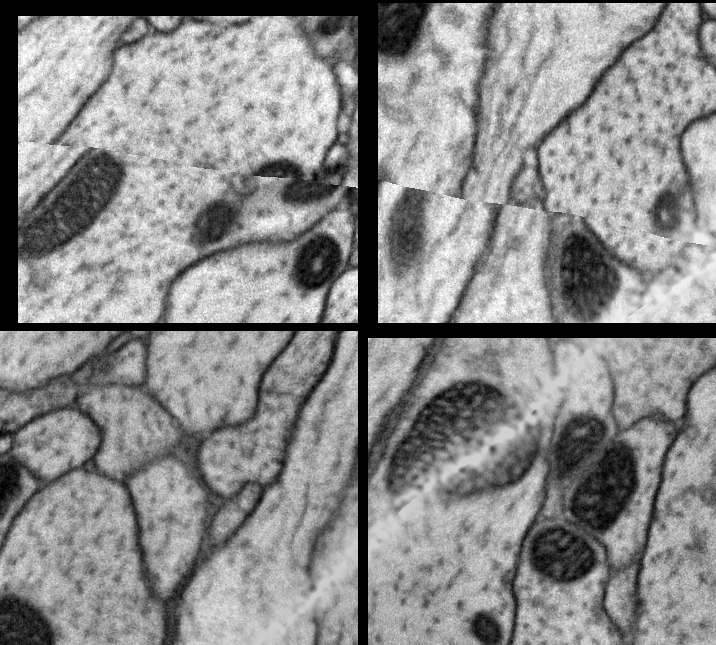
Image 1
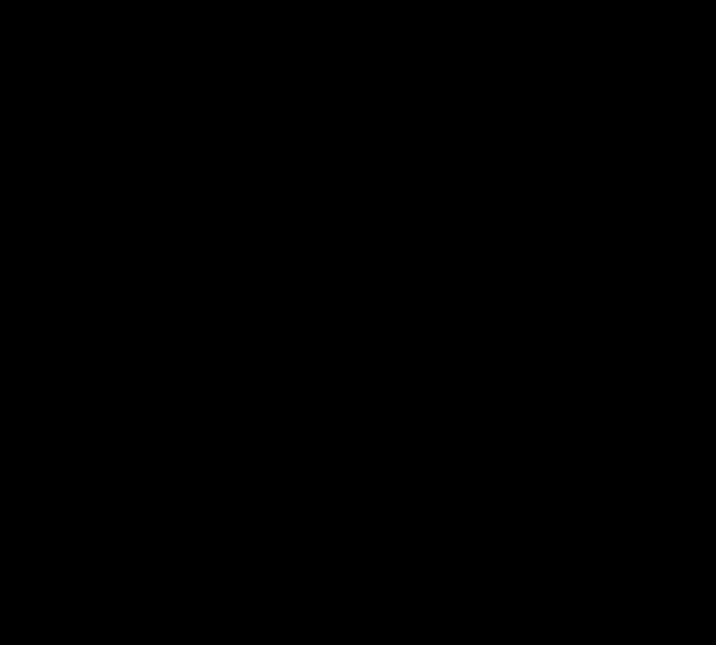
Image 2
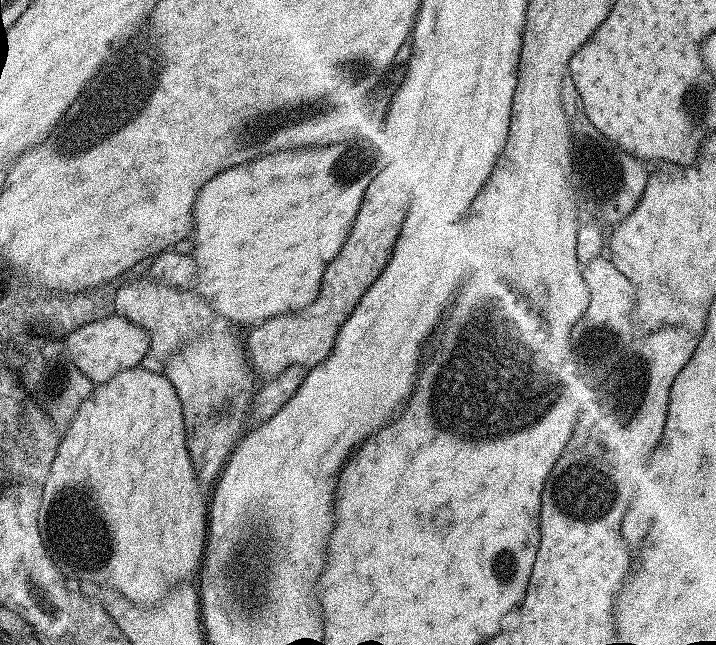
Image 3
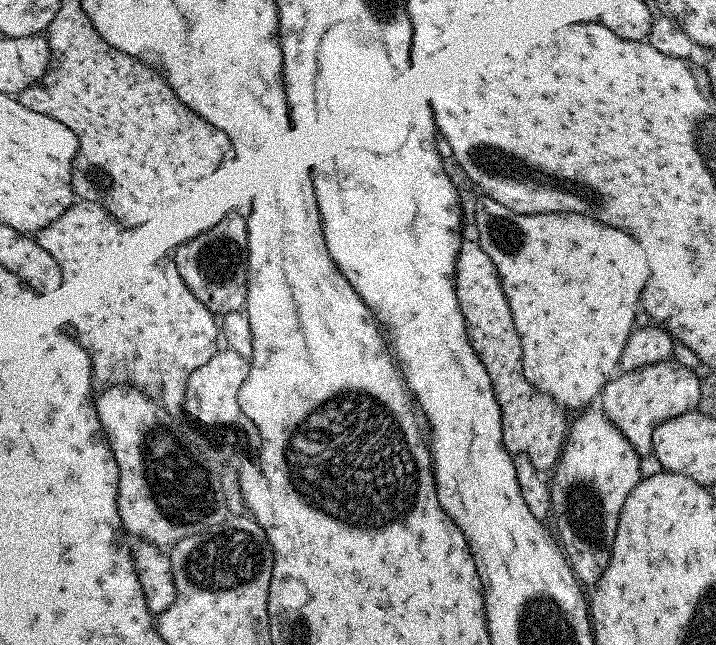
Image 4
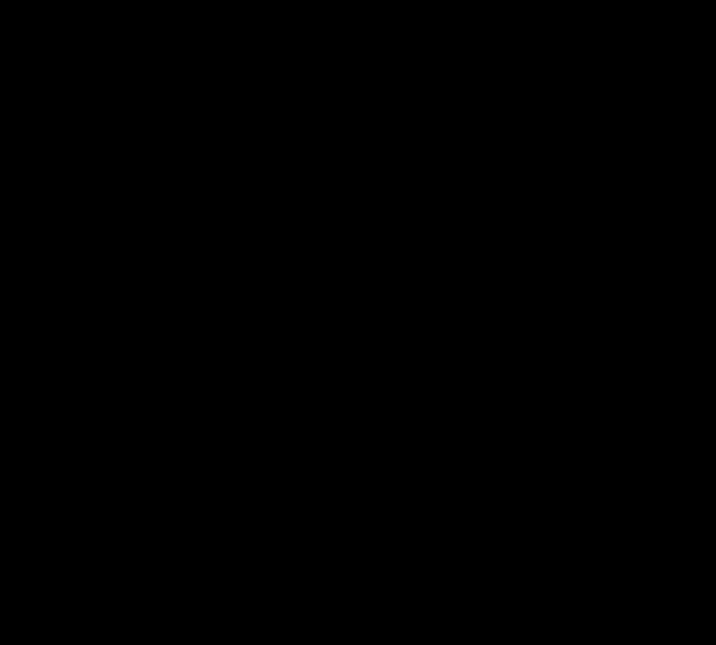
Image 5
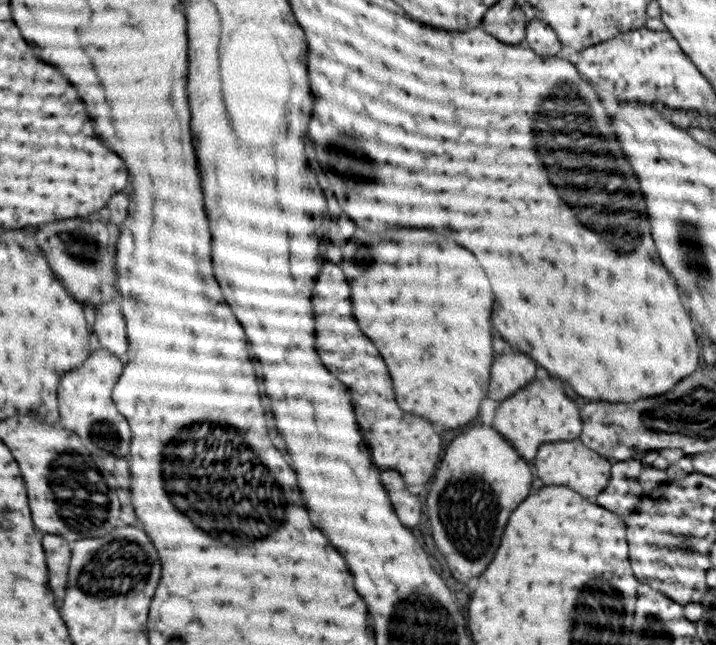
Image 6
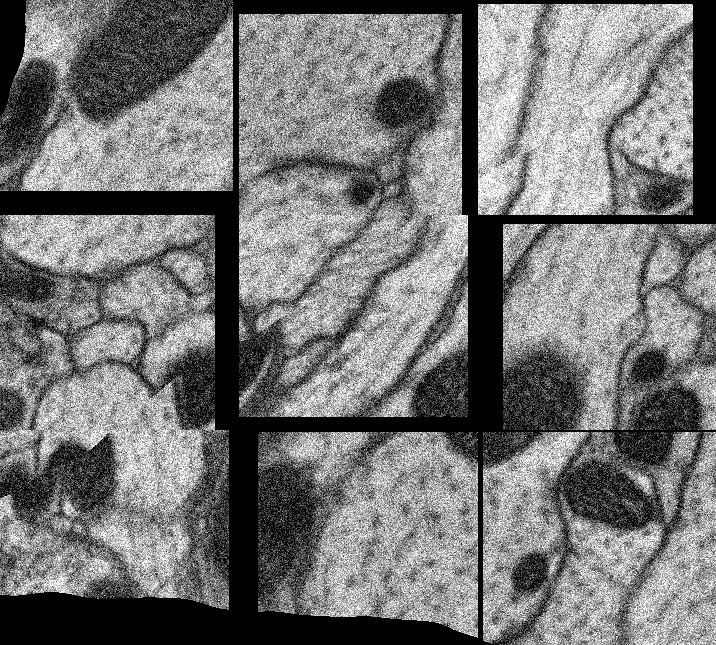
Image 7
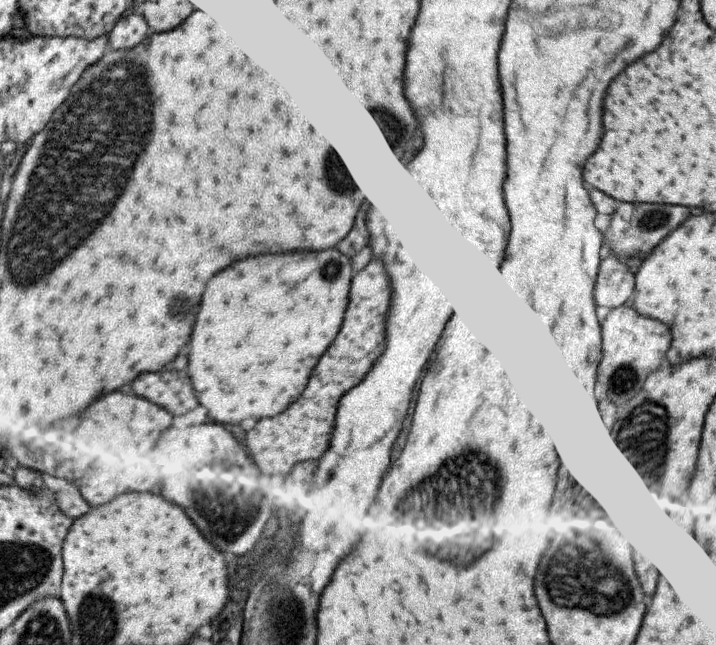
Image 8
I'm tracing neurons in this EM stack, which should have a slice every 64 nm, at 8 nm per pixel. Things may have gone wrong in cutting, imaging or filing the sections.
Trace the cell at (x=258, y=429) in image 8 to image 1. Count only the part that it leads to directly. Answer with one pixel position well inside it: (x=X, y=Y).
(x=251, y=455)

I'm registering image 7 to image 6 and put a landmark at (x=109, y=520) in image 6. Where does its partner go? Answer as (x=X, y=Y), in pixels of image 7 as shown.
(x=614, y=450)

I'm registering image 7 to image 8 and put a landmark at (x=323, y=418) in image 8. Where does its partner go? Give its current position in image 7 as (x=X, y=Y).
(x=360, y=296)

